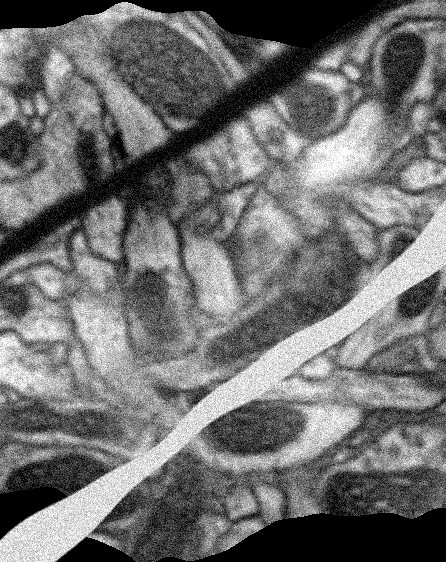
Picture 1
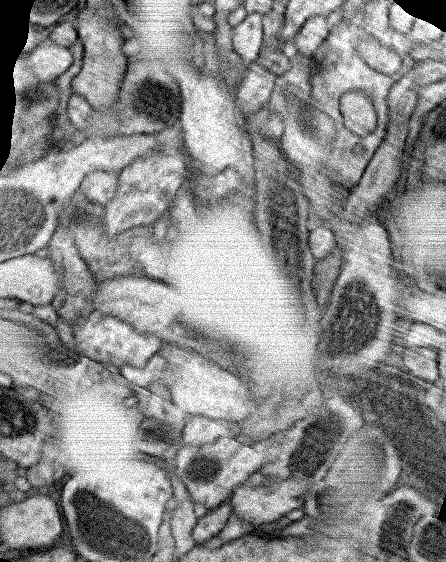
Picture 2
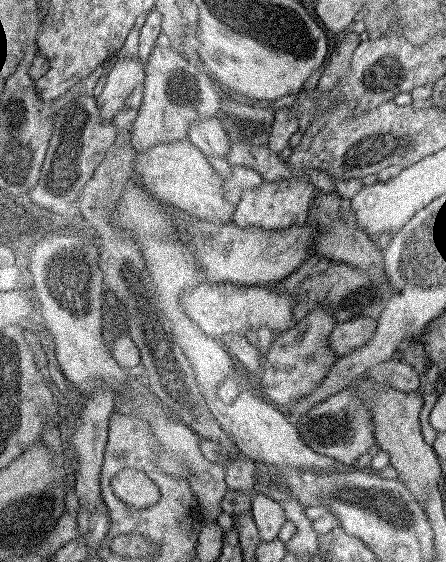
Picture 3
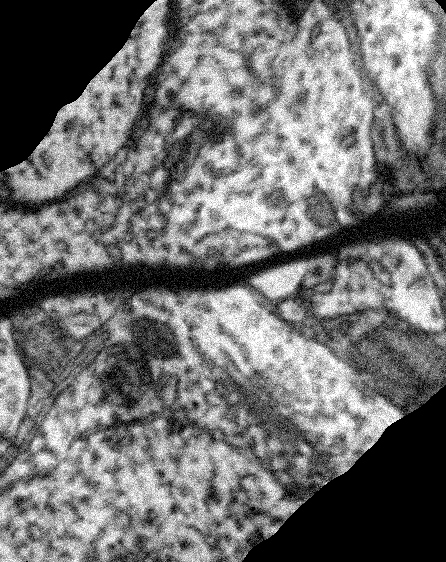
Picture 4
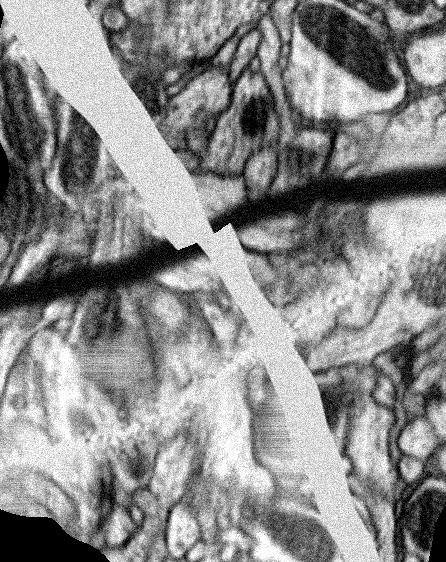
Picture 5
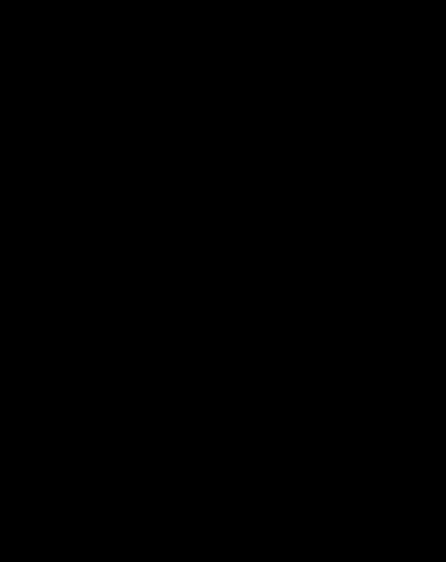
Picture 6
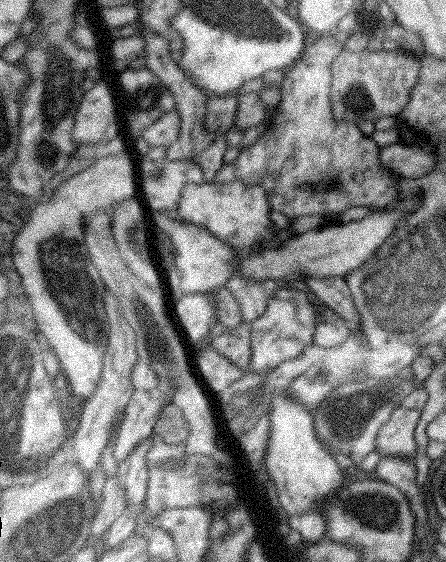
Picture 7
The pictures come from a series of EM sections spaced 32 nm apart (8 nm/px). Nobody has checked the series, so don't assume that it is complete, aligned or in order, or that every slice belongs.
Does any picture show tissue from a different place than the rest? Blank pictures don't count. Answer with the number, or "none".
4

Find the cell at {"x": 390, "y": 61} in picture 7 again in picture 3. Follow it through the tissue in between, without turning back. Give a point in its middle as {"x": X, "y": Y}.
{"x": 377, "y": 73}

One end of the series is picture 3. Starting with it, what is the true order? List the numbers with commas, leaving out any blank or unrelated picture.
3, 2, 5, 1, 7

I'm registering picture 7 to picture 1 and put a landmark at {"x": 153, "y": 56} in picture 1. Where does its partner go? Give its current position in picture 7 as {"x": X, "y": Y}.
{"x": 416, "y": 272}

